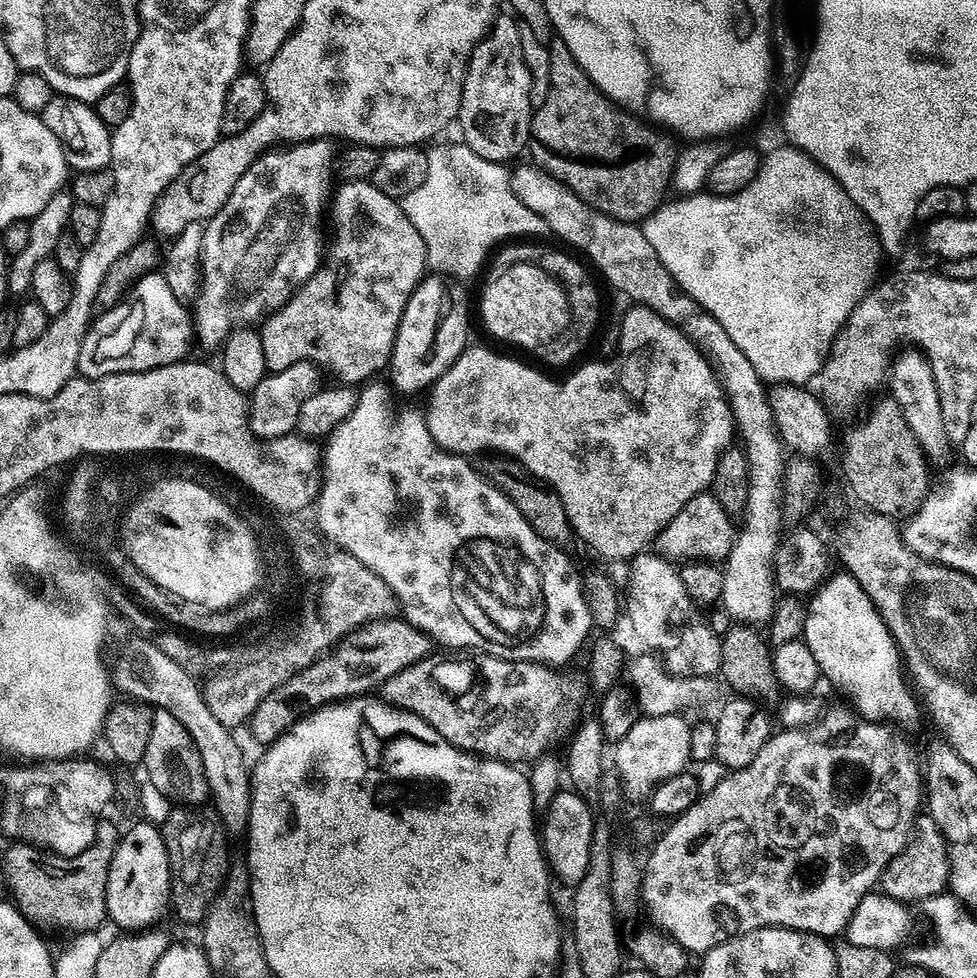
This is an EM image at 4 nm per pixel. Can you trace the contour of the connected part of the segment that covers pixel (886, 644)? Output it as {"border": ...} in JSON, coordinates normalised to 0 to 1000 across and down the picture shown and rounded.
{"border":[[[864,584],[857,589],[849,588],[841,599],[830,606],[831,615],[825,618],[822,656],[829,661],[840,692],[857,699],[872,715],[871,723],[877,729],[880,727],[885,737],[916,738],[921,742],[933,740],[944,724],[940,716],[938,721],[925,696],[925,687],[921,684],[923,668],[917,653],[886,603],[882,603],[871,584]]]}

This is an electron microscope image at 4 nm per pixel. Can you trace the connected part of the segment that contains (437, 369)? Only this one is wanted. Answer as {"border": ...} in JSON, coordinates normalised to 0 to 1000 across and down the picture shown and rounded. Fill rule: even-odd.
{"border":[[[438,280],[420,301],[420,305],[416,309],[416,317],[411,317],[411,329],[407,333],[407,342],[399,369],[399,381],[401,380],[399,393],[406,402],[430,400],[433,402],[435,399],[441,398],[448,385],[456,382],[459,375],[474,362],[476,356],[480,355],[479,307],[471,294],[474,293],[460,288],[453,281]]]}

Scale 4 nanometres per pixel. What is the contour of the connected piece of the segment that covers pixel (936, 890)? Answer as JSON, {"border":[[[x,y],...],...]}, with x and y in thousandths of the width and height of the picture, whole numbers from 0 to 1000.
{"border":[[[949,832],[939,833],[936,846],[924,869],[905,888],[899,901],[904,915],[922,922],[944,922],[952,916],[963,915],[970,902],[970,862],[960,849],[956,836]]]}

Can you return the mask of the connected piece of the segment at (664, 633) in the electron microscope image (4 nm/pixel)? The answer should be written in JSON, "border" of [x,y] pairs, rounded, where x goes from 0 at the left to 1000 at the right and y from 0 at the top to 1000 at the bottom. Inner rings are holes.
{"border":[[[658,564],[648,570],[644,576],[645,587],[643,589],[643,605],[641,601],[641,619],[640,627],[643,630],[646,642],[650,650],[663,662],[662,664],[676,663],[682,665],[692,655],[693,649],[691,645],[686,644],[688,638],[695,639],[696,635],[708,619],[708,612],[701,601],[701,597],[697,592],[693,580],[685,573],[681,573],[679,569],[669,564]]]}

